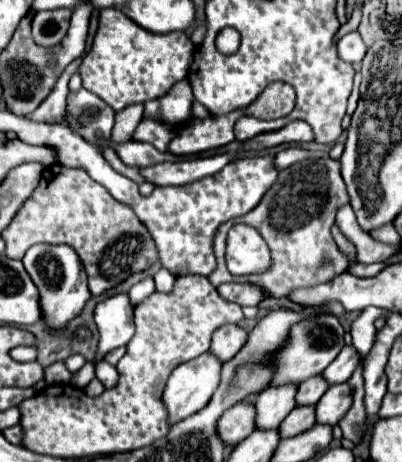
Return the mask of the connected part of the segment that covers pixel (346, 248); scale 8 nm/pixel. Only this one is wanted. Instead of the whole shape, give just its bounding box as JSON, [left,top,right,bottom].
[331,224,357,268]

